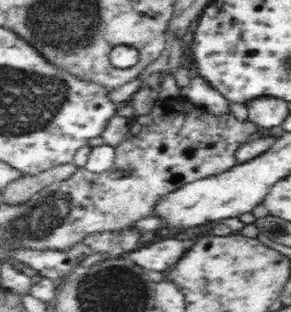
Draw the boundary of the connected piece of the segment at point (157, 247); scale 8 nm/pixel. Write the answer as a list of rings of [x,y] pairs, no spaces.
[[[164,239],[164,241],[156,241],[148,247],[142,247],[138,251],[132,251],[130,259],[142,269],[164,273],[170,267],[174,267],[180,261],[180,257],[184,257],[184,253],[190,251],[192,245],[194,245],[192,241]]]

